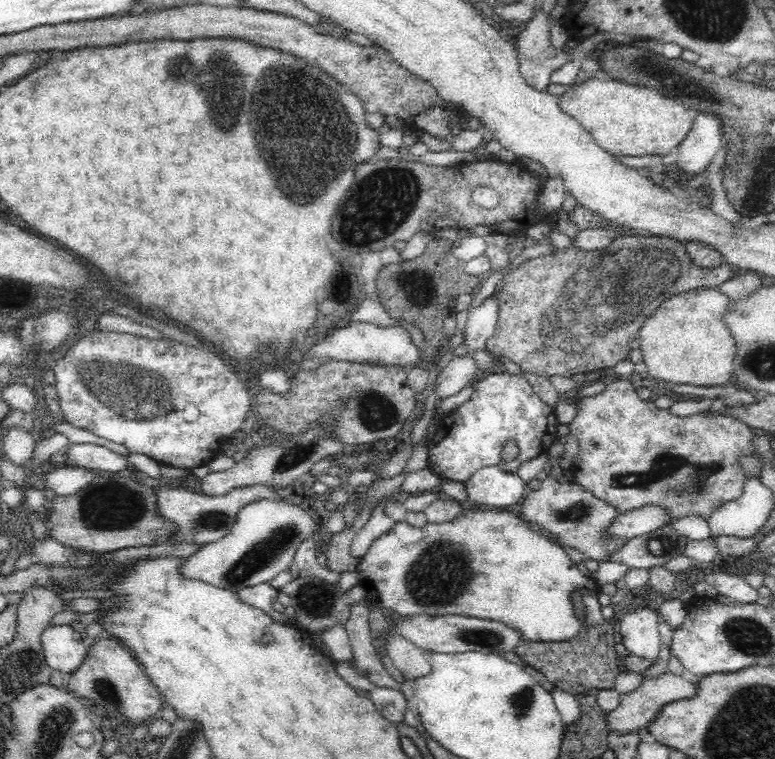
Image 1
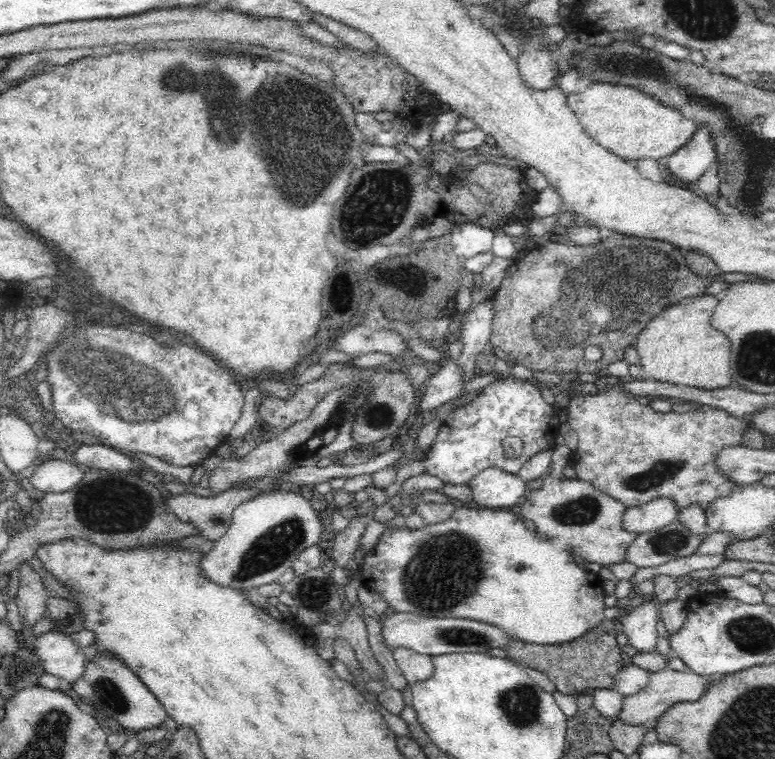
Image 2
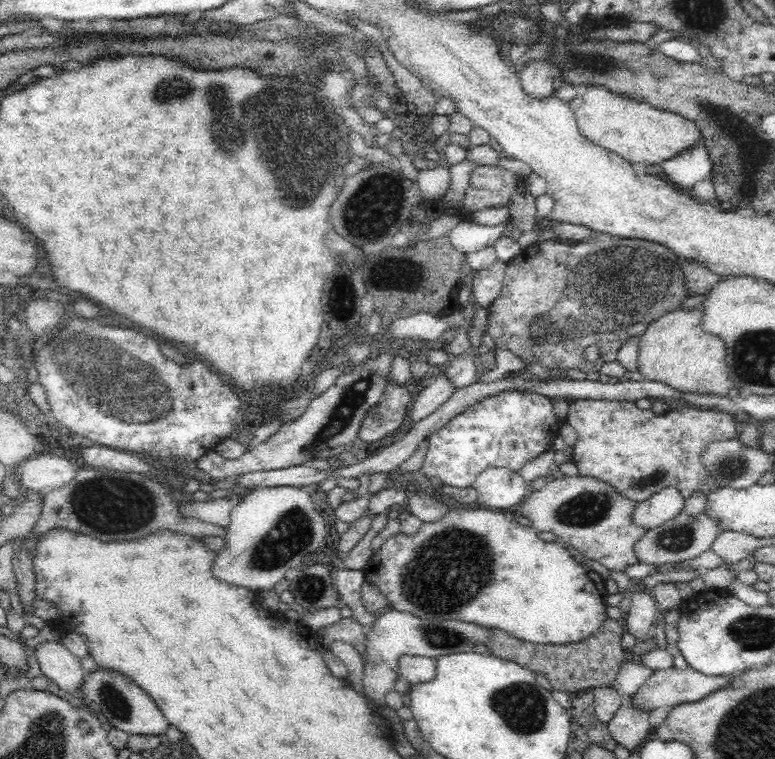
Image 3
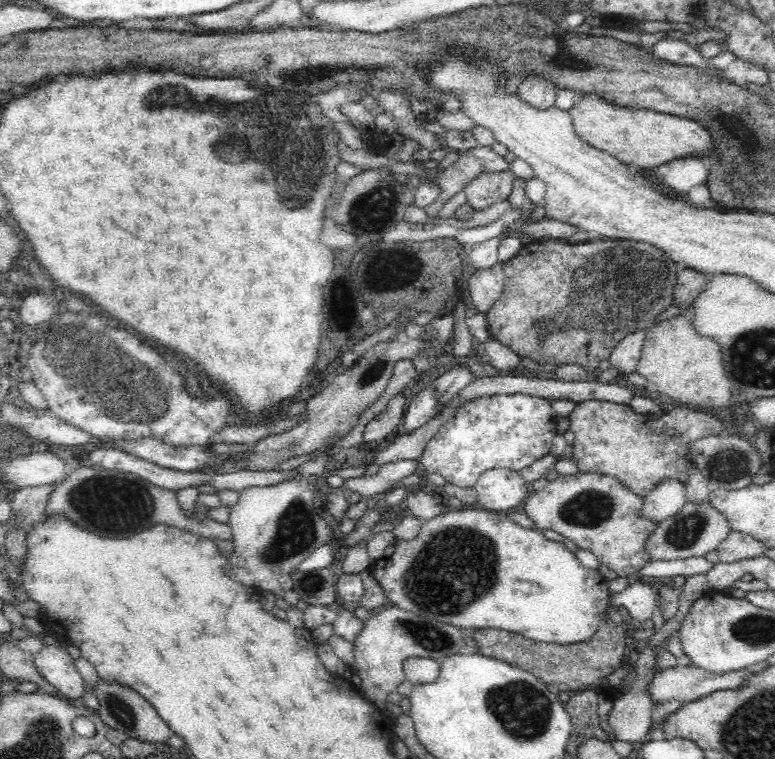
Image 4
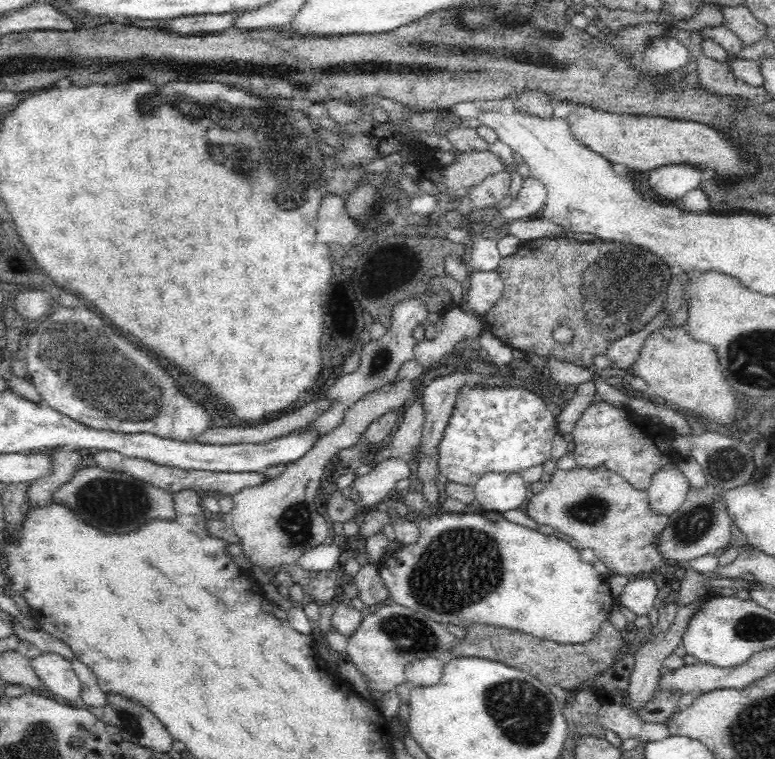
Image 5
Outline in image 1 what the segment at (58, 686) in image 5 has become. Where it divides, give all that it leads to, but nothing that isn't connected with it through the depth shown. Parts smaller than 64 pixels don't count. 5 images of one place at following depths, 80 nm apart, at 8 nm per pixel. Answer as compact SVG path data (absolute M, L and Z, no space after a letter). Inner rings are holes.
M50 625L42 634L43 656L47 667L68 676L81 667L87 650L82 646L82 636L71 625Z

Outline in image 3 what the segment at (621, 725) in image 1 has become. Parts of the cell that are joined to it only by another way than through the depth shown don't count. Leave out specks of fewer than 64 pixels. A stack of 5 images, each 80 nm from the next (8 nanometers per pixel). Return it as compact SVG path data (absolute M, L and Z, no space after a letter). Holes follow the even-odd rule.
M671 667L667 670L654 671L650 678L648 678L648 682L629 698L632 701L634 709L640 709L640 711L646 711L649 714L657 708L666 706L674 707L677 704L698 702L705 696L708 696L710 692L714 692L718 688L724 688L730 682L731 678L732 676L706 676L694 671L690 667L686 670L678 670L678 668Z

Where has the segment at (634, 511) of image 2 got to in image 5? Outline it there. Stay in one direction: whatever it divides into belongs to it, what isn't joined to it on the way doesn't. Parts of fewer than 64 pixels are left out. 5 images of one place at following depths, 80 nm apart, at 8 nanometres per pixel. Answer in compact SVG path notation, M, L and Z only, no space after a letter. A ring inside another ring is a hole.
M666 465L651 476L651 485L646 491L652 511L670 516L683 505L689 488L677 465Z

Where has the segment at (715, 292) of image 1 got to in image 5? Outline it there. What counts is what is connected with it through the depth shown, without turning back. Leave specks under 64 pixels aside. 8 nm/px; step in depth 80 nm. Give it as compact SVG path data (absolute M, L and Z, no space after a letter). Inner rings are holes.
M684 323L666 324L650 333L634 363L632 374L647 382L654 399L659 401L664 398L664 401L680 406L680 410L692 412L696 418L706 418L716 422L716 426L735 419L738 402L734 390L724 378L715 348L709 343L694 340Z

